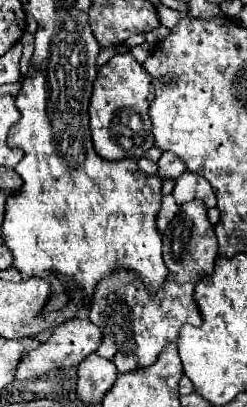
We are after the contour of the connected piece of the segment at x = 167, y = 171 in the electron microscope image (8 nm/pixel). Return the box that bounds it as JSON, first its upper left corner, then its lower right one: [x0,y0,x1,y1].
[157,152,187,180]

